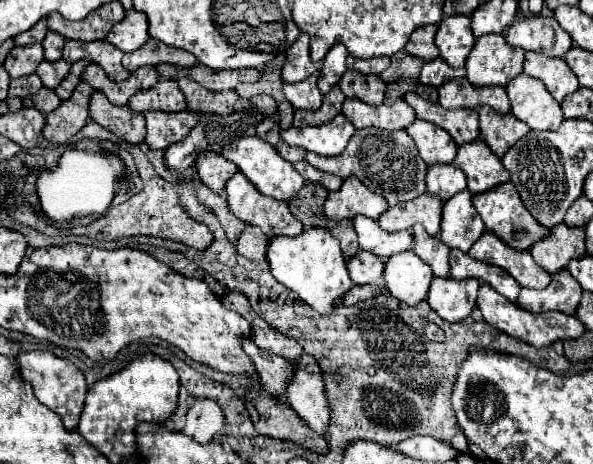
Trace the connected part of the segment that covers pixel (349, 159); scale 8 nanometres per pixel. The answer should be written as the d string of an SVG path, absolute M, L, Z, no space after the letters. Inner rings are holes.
M366 128L366 130L356 130L352 140L348 142L346 150L340 156L326 158L318 154L308 154L306 160L322 172L336 174L340 178L348 178L350 174L356 176L368 190L382 194L388 202L398 202L404 200L414 200L416 196L424 194L426 190L426 164L418 156L418 150L414 146L414 140L406 134L406 130L398 132L382 132L378 128ZM390 192L396 192L394 196Z

